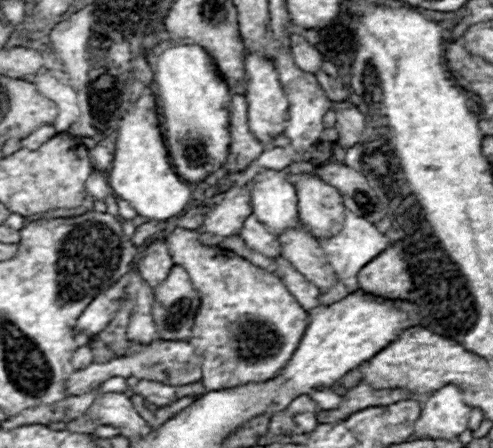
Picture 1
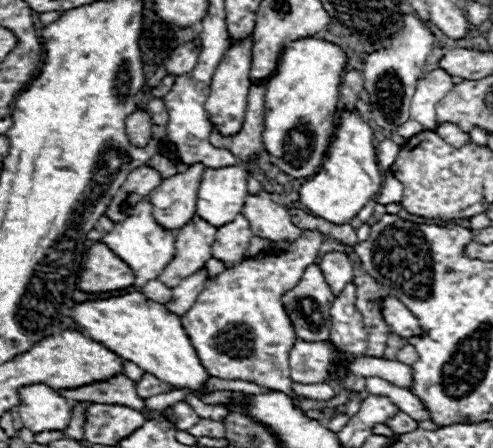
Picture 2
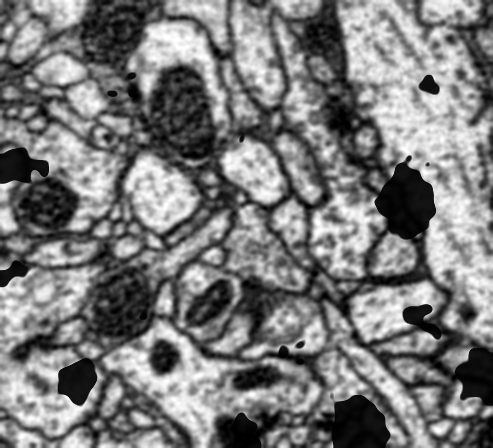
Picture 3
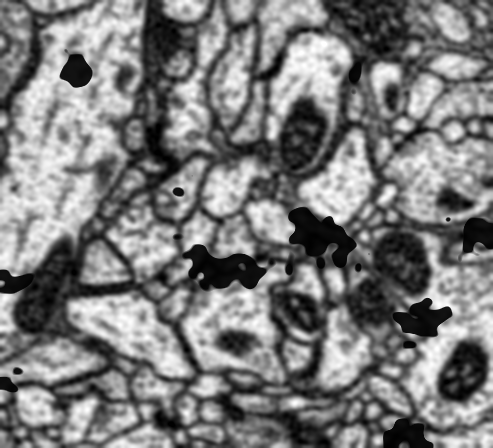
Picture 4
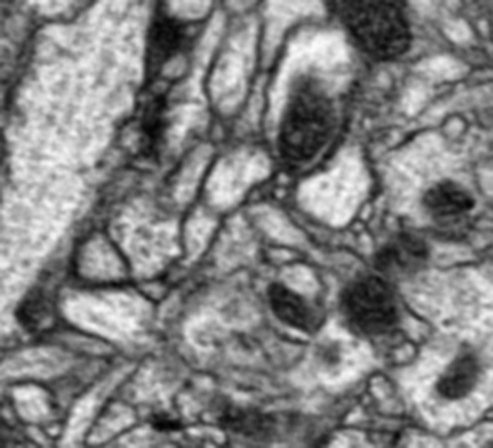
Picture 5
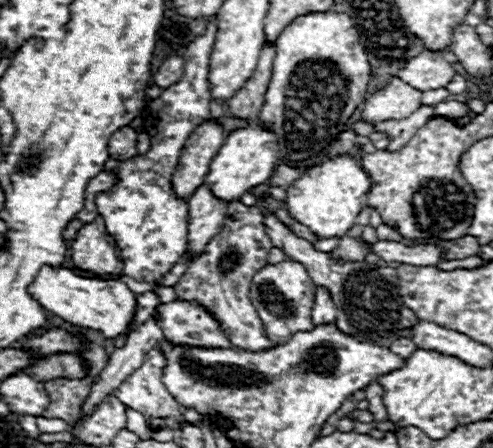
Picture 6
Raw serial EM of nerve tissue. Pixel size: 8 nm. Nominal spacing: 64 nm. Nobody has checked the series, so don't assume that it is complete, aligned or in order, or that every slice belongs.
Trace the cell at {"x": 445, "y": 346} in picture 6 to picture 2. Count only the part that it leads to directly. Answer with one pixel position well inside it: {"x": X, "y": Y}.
{"x": 400, "y": 320}

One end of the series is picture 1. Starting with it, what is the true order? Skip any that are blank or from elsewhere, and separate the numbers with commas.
1, 2, 4, 5, 3, 6

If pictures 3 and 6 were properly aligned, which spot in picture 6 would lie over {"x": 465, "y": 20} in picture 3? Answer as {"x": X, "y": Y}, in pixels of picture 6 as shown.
{"x": 27, "y": 20}

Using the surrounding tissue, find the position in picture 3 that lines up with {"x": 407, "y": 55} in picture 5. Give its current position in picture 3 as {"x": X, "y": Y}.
{"x": 85, "y": 55}

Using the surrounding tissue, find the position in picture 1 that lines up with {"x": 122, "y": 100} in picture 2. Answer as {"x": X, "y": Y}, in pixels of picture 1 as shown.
{"x": 370, "y": 100}

